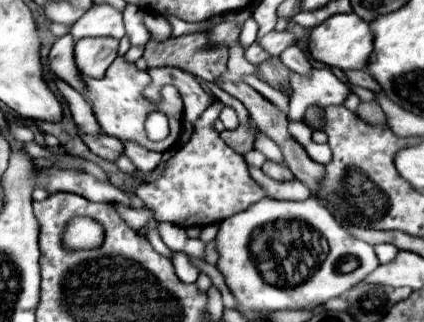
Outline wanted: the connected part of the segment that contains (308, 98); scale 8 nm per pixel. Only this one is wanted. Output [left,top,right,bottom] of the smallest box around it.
[289,69,351,121]

